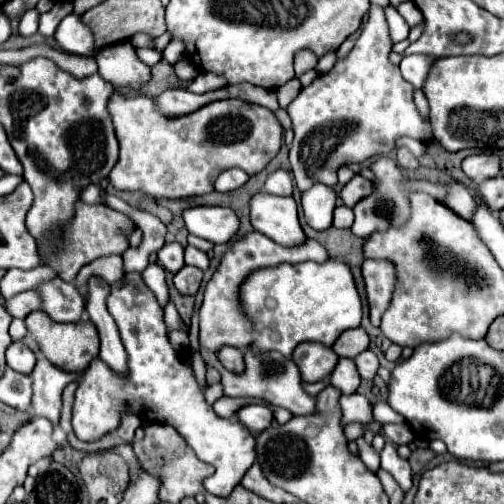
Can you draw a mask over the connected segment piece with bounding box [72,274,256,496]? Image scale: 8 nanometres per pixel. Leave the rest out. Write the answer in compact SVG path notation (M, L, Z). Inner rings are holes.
M126 274L126 278L142 292L144 302L136 308L130 308L118 290L120 284L114 284L112 294L108 296L108 312L114 316L124 348L128 352L128 378L114 374L100 358L92 360L92 364L84 370L84 376L78 380L80 386L76 390L72 416L74 432L80 440L98 440L106 432L118 428L122 412L138 414L140 420L170 424L178 430L178 434L202 462L216 468L216 472L204 480L204 488L214 496L228 496L256 460L254 438L246 426L238 422L236 416L216 416L212 406L204 400L204 392L198 386L192 368L178 362L178 354L174 354L174 348L168 340L162 308L154 294L146 288L140 274Z

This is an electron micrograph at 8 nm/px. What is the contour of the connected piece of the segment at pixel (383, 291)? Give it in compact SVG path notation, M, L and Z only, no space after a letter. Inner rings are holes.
M366 260L362 266L366 280L366 294L370 304L370 320L374 326L380 326L382 314L390 306L390 298L396 286L396 270L392 262L384 260Z

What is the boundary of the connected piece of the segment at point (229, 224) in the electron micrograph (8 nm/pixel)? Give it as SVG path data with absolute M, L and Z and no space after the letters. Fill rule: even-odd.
M192 206L182 212L186 228L214 244L226 244L238 232L238 216L228 206Z

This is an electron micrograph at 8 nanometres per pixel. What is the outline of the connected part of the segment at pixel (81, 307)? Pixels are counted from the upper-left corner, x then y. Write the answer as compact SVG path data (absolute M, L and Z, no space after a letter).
M54 278L36 290L42 294L42 310L52 320L78 322L86 316L86 302L74 284L62 282L62 278Z

